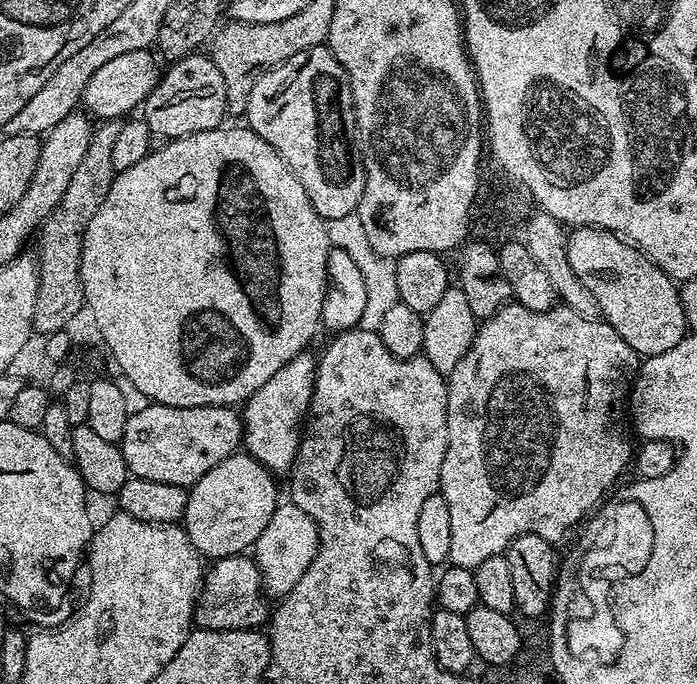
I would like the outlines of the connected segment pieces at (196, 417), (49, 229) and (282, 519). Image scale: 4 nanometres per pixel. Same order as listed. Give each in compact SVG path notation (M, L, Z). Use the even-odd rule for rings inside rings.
M151 402L145 405L129 415L119 442L132 476L189 489L206 470L214 470L218 462L230 458L241 447L242 416L235 407L175 408Z
M106 120L93 131L90 146L86 146L86 155L83 156L82 163L74 170L74 174L70 178L70 186L66 186L66 194L62 194L60 204L53 209L39 229L40 254L38 253L38 265L40 285L38 286L37 308L32 324L37 333L51 334L67 329L70 325L68 323L79 314L80 308L82 312L85 307L84 287L80 281L80 259L82 258L84 231L90 222L90 218L94 218L94 214L98 214L98 206L102 206L106 194L110 194L112 179L116 177L117 172L114 170L114 142L118 139L120 125L120 120Z
M277 503L270 522L266 522L266 530L262 530L254 545L254 559L264 577L265 593L272 598L283 598L287 592L294 590L298 578L302 578L310 562L314 562L319 545L320 531L316 520L294 503Z

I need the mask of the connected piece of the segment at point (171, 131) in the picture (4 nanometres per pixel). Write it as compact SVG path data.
M193 54L167 65L158 86L142 105L142 118L153 133L166 134L169 140L177 140L180 136L221 127L227 108L228 95L218 66L214 66L211 55Z

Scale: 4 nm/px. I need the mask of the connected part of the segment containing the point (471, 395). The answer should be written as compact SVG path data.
M509 302L477 327L470 350L466 350L462 362L458 362L458 366L454 366L454 370L446 376L448 441L446 458L442 458L439 495L444 496L446 506L450 506L449 565L457 564L474 570L486 558L507 553L512 539L522 534L538 534L538 538L559 542L576 523L579 525L609 495L608 487L623 474L627 464L629 467L634 456L634 436L626 423L626 397L637 368L638 354L608 323L599 319L587 320L582 314L574 314L574 310L563 306L553 306L546 312L535 312L521 304Z

